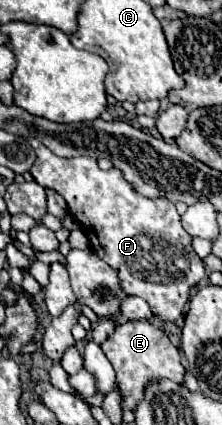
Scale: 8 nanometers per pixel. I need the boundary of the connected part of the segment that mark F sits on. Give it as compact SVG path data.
M29 138L29 144L33 146L33 150L37 154L37 162L33 164L33 168L29 172L41 186L55 188L65 198L69 214L75 218L75 222L87 234L91 250L117 272L121 290L125 290L127 294L141 296L153 310L153 316L163 322L175 322L179 316L183 316L191 288L197 286L205 278L205 266L203 266L203 260L193 252L191 236L183 230L181 216L177 214L173 202L169 202L165 198L149 200L145 196L139 196L133 190L133 186L129 182L125 182L123 174L117 168L103 172L103 170L99 170L95 158L55 156L37 138Z

